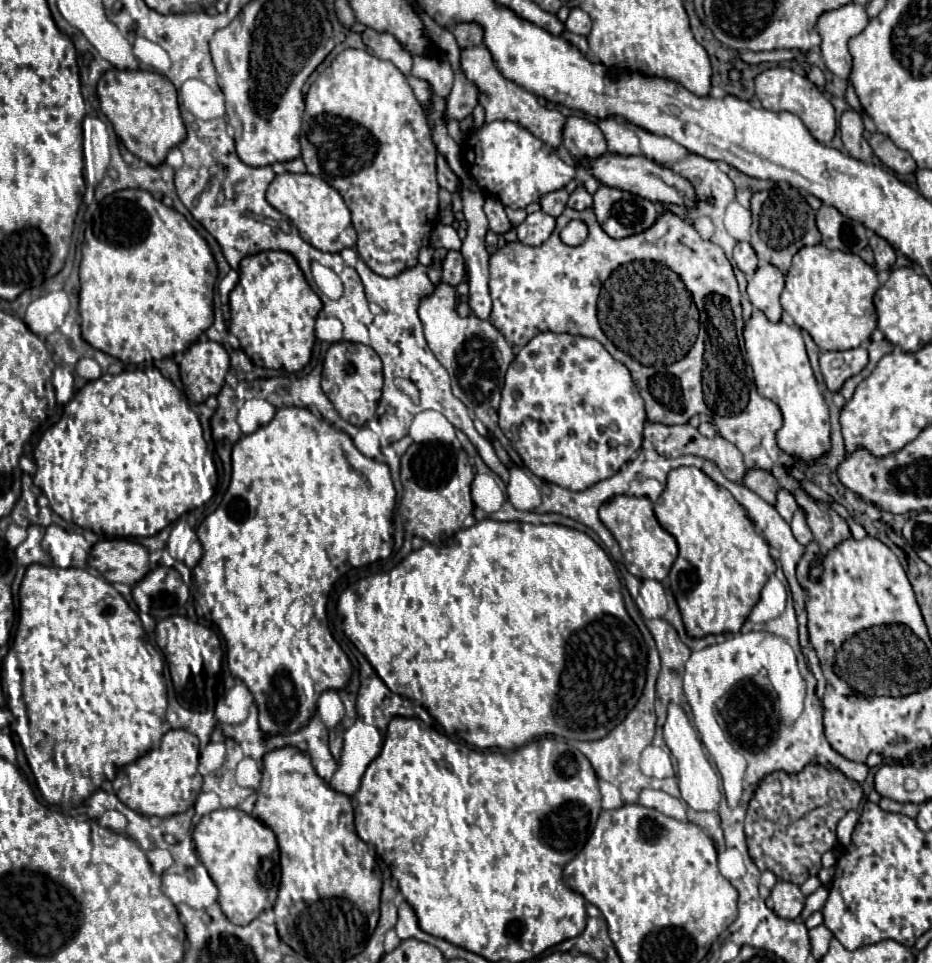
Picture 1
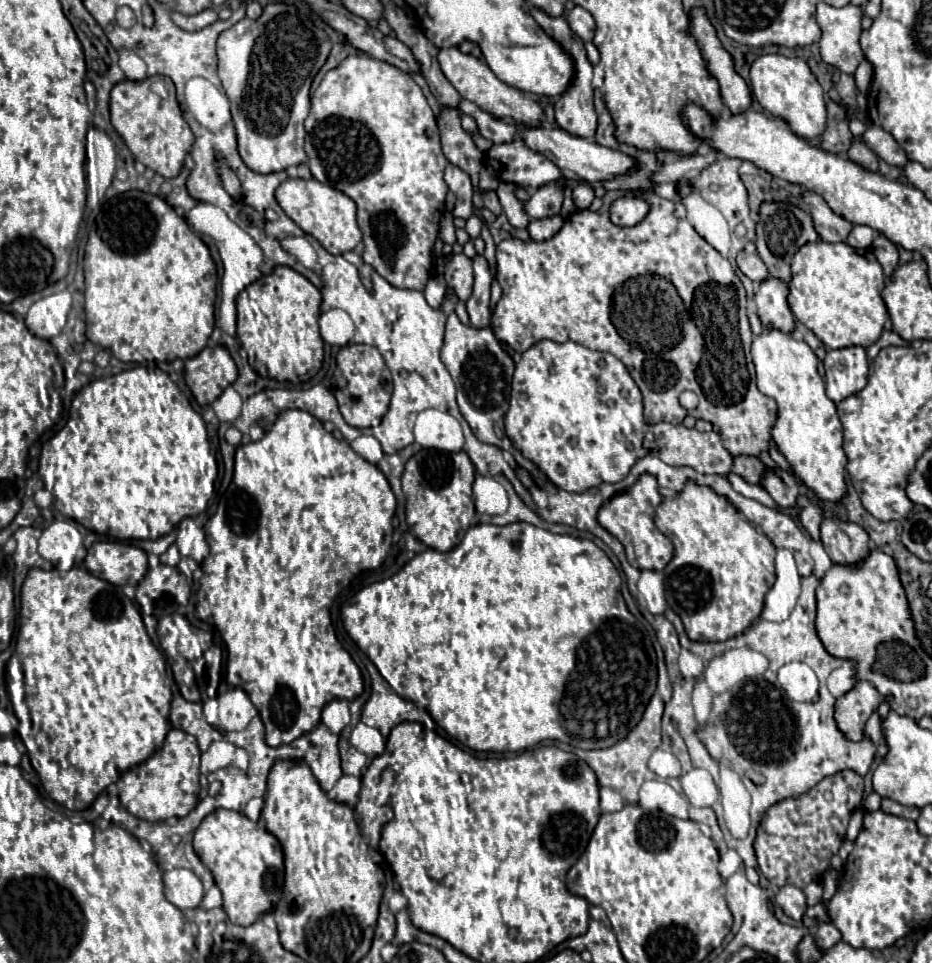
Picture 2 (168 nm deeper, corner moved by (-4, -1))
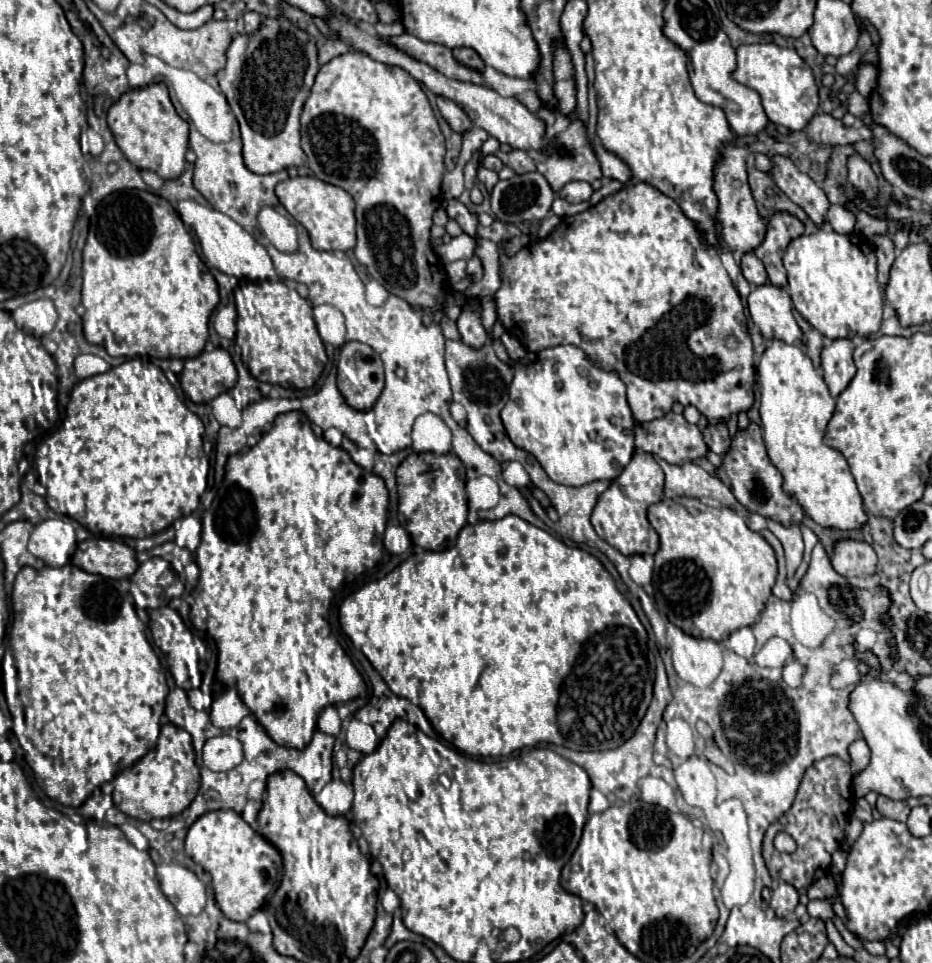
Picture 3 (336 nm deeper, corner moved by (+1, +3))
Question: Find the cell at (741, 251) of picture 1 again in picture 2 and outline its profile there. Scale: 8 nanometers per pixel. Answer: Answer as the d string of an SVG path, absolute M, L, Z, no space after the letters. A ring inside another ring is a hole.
M749 242L745 248L743 248L743 252L737 256L737 266L739 266L739 270L749 278L749 280L753 280L753 282L763 282L763 280L767 280L767 266L763 264L763 260L759 258L759 254L757 254L757 250L755 250L755 246Z

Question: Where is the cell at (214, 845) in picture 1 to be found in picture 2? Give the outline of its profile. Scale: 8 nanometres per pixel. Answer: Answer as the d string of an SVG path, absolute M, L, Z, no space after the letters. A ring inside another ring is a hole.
M219 808L211 812L207 818L203 818L203 822L197 826L193 836L193 848L195 848L195 854L201 858L201 862L211 870L215 884L223 894L223 910L227 912L233 924L249 926L255 920L259 920L261 914L275 908L283 892L283 850L277 838L273 838L273 834L269 834L257 822L251 822L241 812Z

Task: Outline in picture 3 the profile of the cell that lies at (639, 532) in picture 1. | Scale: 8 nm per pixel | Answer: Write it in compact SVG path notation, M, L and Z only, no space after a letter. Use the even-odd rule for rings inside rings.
M634 454L624 472L612 480L610 488L598 498L592 512L592 526L600 538L610 546L620 550L624 556L632 554L656 554L660 548L660 538L646 518L650 504L662 500L664 472L650 454Z

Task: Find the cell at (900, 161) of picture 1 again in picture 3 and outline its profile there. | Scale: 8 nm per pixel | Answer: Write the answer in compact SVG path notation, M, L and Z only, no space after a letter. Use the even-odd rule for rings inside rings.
M816 114L808 128L806 128L806 134L812 142L818 142L818 144L830 144L830 146L844 146L844 144L856 144L856 142L872 142L874 140L874 134L872 130L866 126L866 124L860 124L860 126L844 126L842 120L836 120L832 118L830 114Z

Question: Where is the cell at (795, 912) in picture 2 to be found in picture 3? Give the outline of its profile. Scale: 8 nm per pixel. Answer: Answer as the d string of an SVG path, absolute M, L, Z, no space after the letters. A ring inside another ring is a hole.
M780 882L774 890L772 890L772 900L770 906L774 908L776 916L780 918L790 918L794 914L794 908L798 906L798 890L792 884Z

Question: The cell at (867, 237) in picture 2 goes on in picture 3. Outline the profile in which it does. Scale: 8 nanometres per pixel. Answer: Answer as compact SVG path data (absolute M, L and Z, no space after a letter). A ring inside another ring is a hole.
M838 204L830 206L830 210L826 214L826 220L834 228L834 232L846 234L846 236L852 234L854 226L856 226L856 216L852 214L852 210L848 210L846 206L838 206Z

